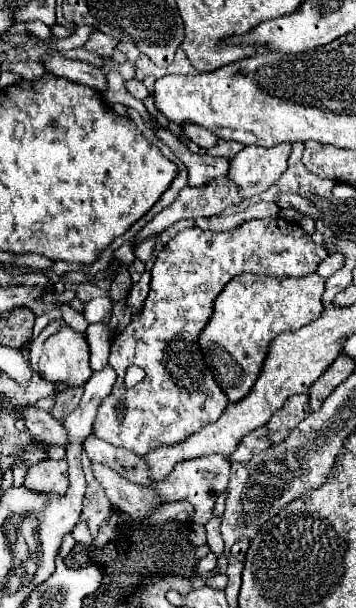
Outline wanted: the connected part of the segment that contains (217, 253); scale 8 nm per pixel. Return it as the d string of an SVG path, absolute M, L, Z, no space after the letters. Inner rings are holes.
M280 216L250 220L230 232L204 232L198 226L178 232L166 244L166 248L162 248L156 254L154 268L150 272L152 274L150 294L144 300L142 310L136 316L132 316L130 324L112 338L108 364L116 370L116 382L112 392L98 406L98 416L94 420L94 434L114 446L122 446L138 456L144 456L150 450L156 450L158 446L178 444L186 440L190 434L204 428L206 424L216 422L222 416L224 408L228 406L228 398L224 390L218 386L218 382L214 380L214 374L206 366L204 354L200 352L202 348L198 346L198 338L214 312L212 308L214 300L224 290L224 286L238 274L252 272L252 274L264 274L264 276L298 278L306 274L314 274L318 264L326 256L328 252L322 246L316 246L312 238L296 222L288 222ZM128 366L140 366L146 372L146 376L140 384L126 390L124 374ZM118 402L126 406L122 422L118 422L116 410L114 410Z

